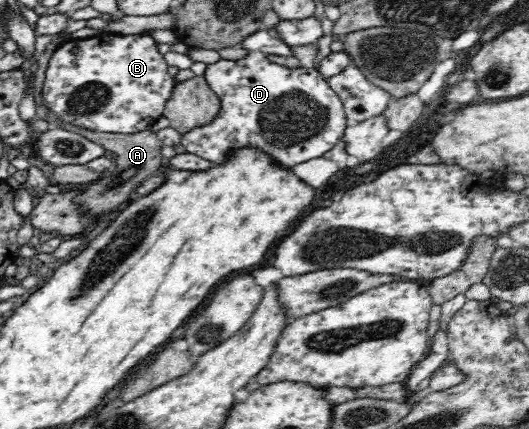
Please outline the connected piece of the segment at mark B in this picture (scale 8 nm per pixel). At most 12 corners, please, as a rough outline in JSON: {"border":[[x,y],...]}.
{"border":[[149,33],[67,39],[42,103],[100,134],[149,130],[175,81]]}

